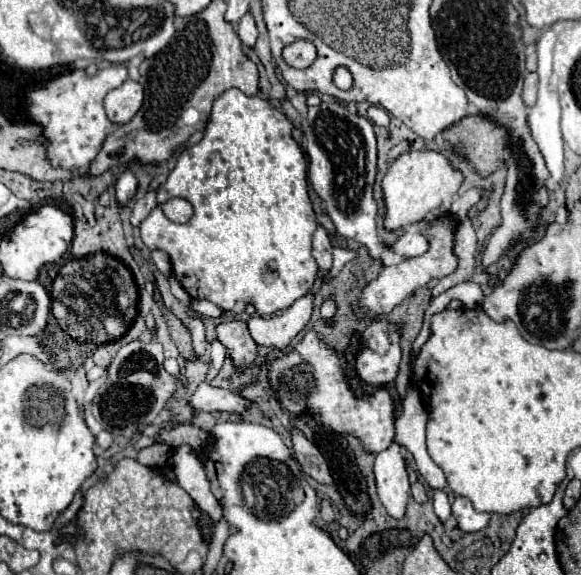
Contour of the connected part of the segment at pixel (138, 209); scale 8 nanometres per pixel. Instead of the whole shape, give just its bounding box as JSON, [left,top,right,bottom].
[131,189,157,227]

